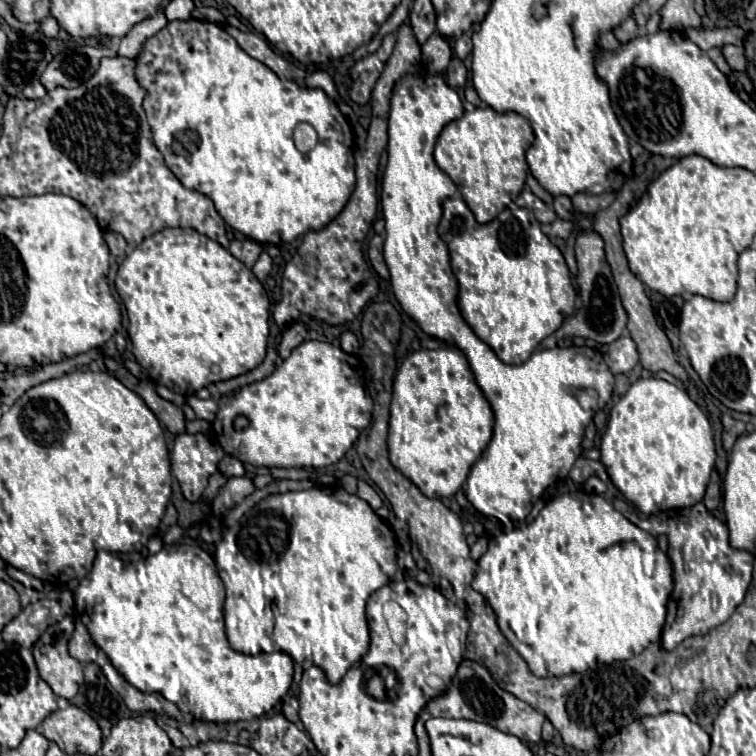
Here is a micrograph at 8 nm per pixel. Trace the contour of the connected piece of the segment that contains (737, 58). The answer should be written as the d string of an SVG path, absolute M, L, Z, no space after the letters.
M726 45L724 47L724 55L728 59L728 65L734 71L746 71L746 57L744 57L744 49L736 47L736 45Z

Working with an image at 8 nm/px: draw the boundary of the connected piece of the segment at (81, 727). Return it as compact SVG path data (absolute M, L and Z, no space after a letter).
M76 705L54 711L50 717L44 719L40 731L68 755L96 755L102 747L102 731L98 723Z

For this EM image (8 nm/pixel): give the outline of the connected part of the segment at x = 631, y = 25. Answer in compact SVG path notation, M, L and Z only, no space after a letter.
M628 17L626 21L622 21L618 27L614 27L614 35L620 43L630 41L632 37L638 37L638 25L634 21L634 17Z

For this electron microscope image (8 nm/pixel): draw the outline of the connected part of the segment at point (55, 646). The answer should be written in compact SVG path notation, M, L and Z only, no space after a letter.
M64 617L50 625L34 645L34 659L40 677L52 687L58 697L72 699L82 685L82 665L70 657L66 645L74 631L74 619Z

